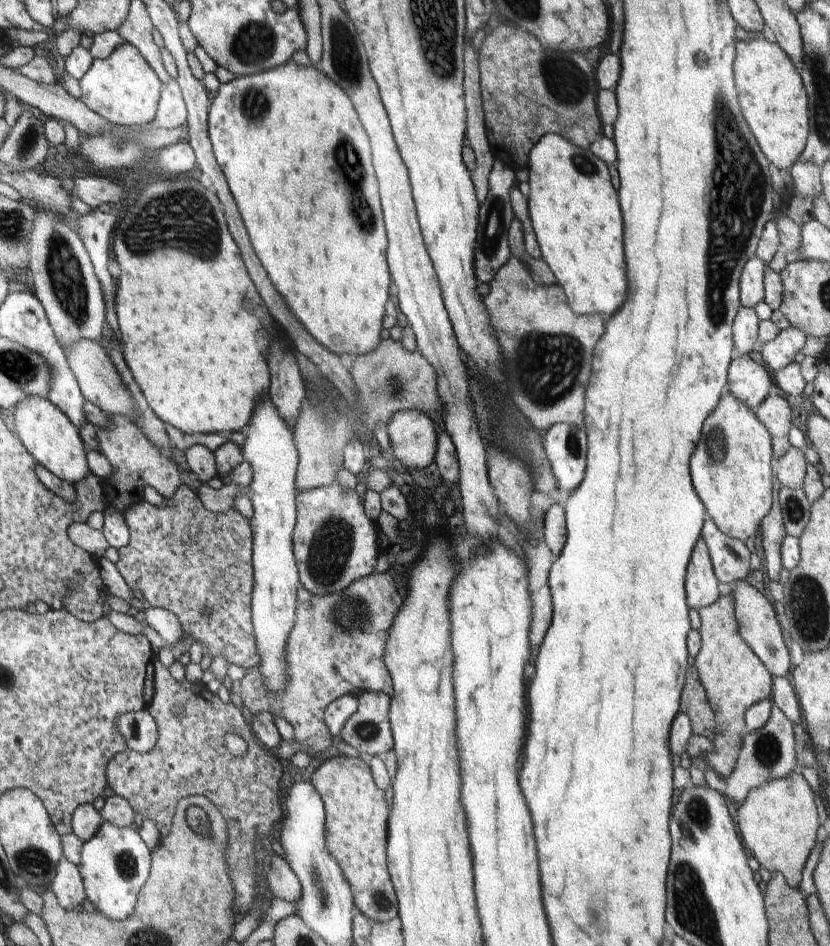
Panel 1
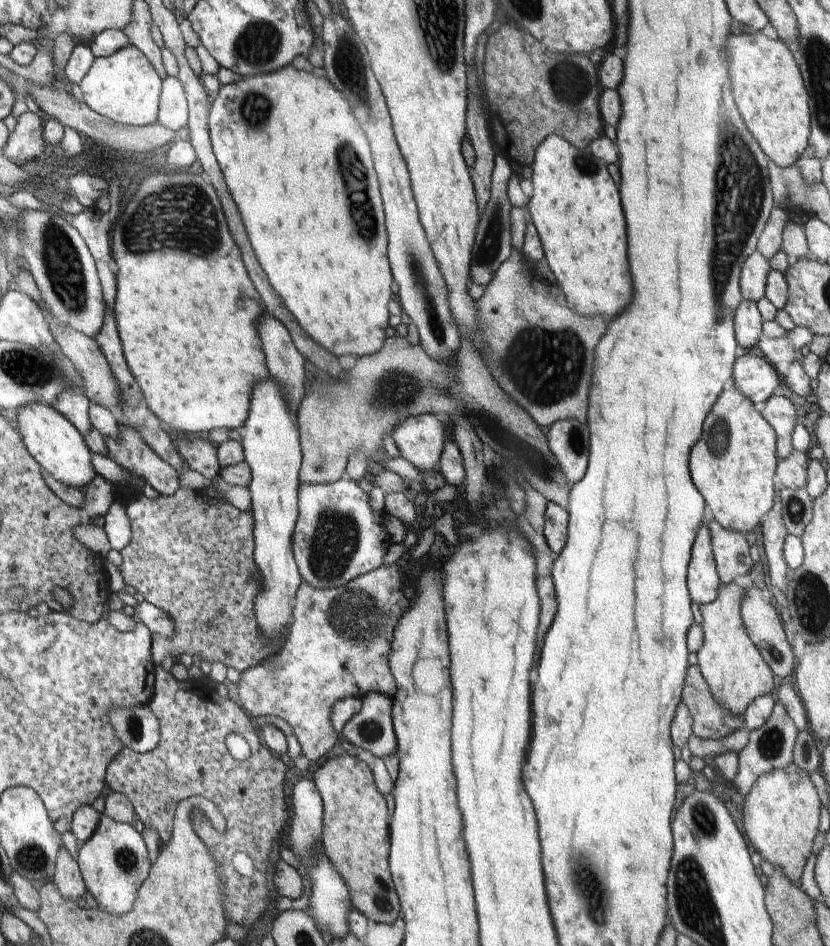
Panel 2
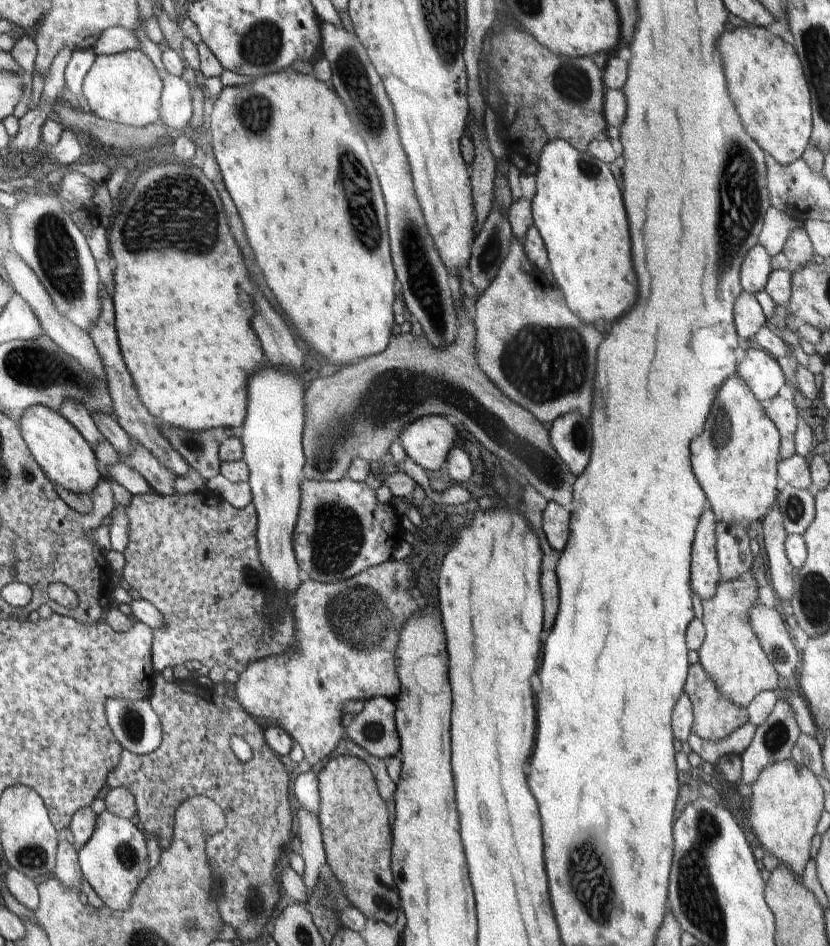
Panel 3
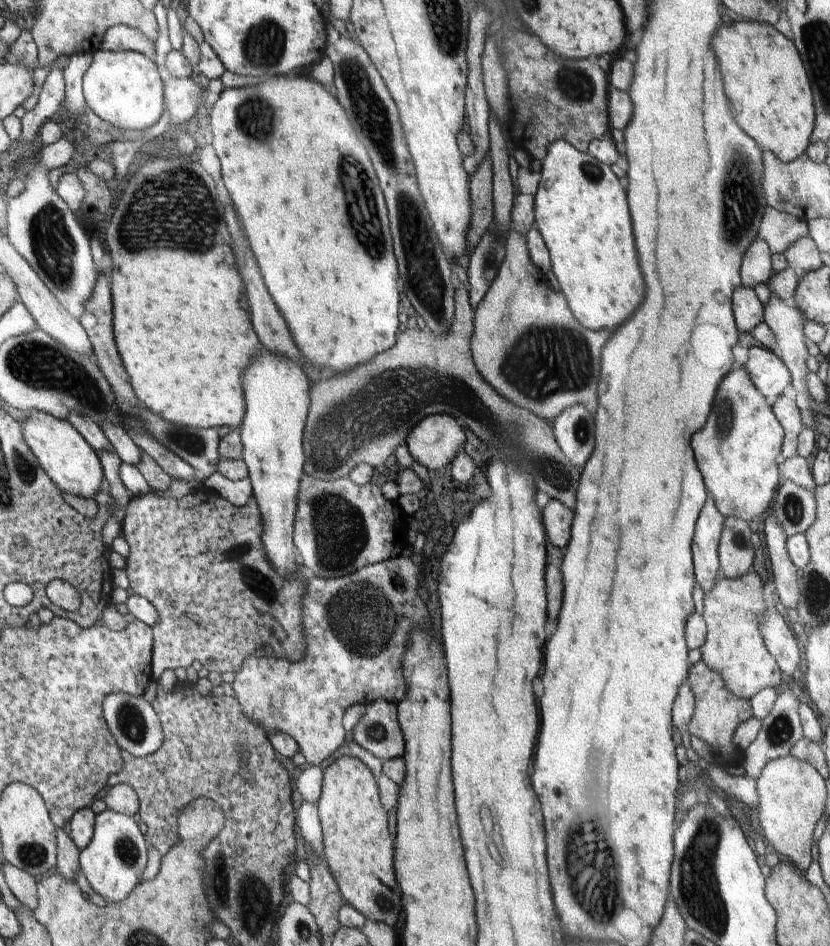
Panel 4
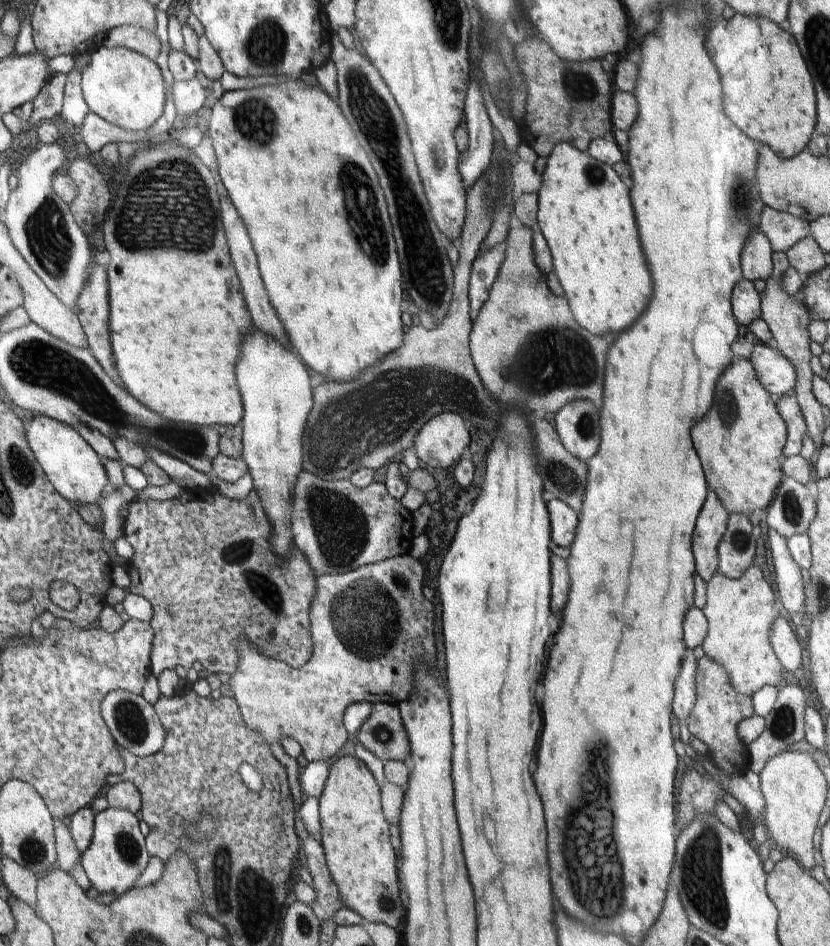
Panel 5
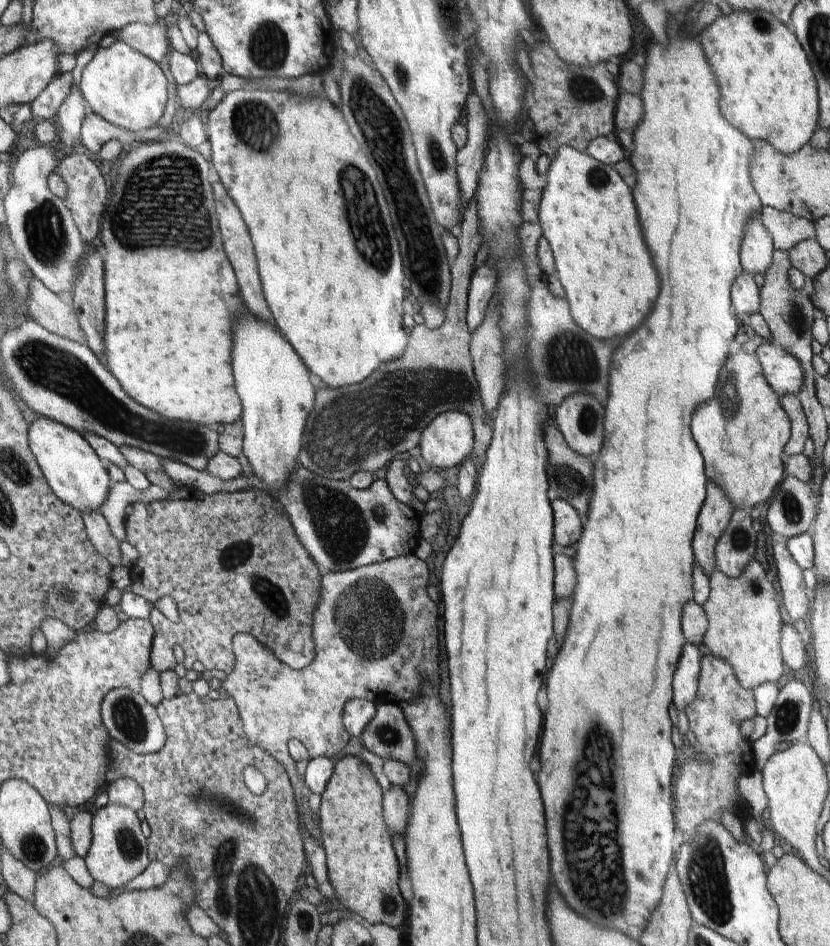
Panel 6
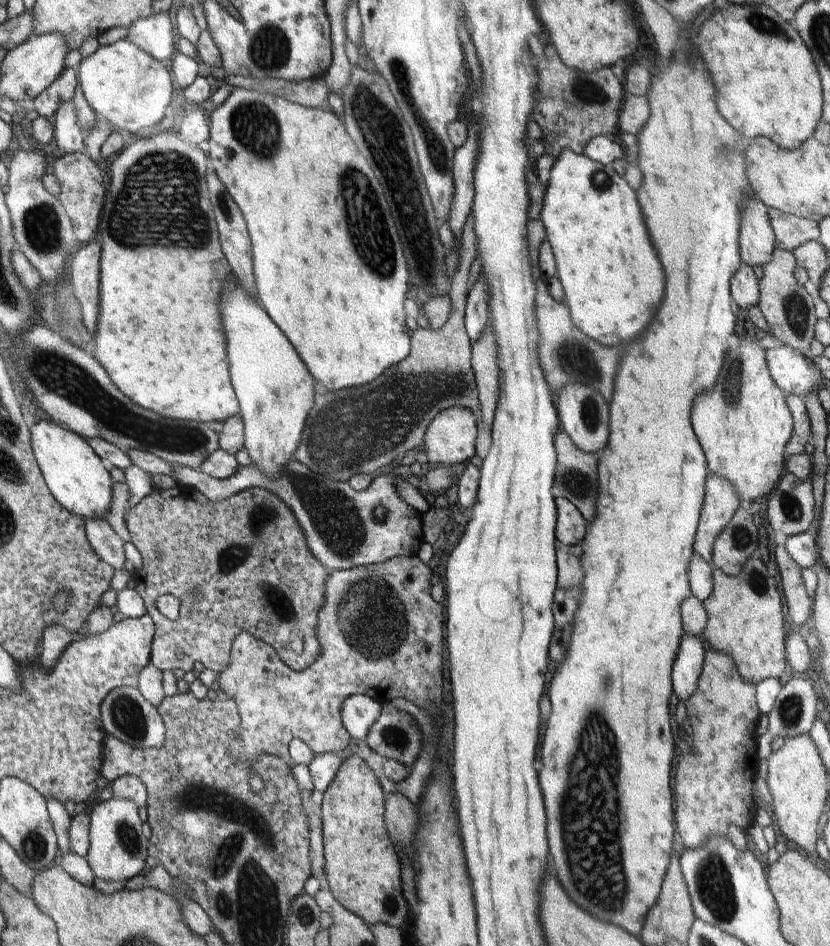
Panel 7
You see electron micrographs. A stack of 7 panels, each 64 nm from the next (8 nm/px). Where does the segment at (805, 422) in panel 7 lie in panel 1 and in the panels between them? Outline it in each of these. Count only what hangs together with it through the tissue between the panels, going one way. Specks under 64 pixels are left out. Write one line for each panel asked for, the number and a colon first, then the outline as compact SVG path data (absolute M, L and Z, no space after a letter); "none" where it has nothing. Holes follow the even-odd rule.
1: M767 396L755 410L753 414L757 416L757 420L765 426L765 430L769 430L771 436L771 448L773 448L773 458L781 458L785 454L785 450L789 450L789 442L787 442L787 432L793 426L791 424L791 410L787 406L787 402L779 396Z
2: M777 394L777 396L771 396L769 400L765 400L765 404L761 404L757 408L757 412L775 430L777 460L787 458L793 452L793 448L791 448L791 434L793 434L793 426L795 426L793 404L789 402L789 398L783 398Z
3: M779 396L771 398L765 404L765 414L771 418L773 426L777 428L781 440L779 440L779 460L787 460L795 456L795 432L799 426L797 406L789 400L783 400Z
4: M779 396L777 400L771 402L771 412L783 428L781 460L795 458L797 456L797 436L803 430L803 422L801 422L801 414L797 410L797 404L785 396Z
5: M781 396L775 402L777 402L777 412L783 418L785 428L787 428L783 458L799 456L801 454L801 440L807 434L807 428L805 428L805 422L801 418L801 410L797 406L797 400L793 396Z
6: M781 396L781 404L783 404L785 416L789 418L789 428L791 428L791 436L787 444L783 446L783 454L785 458L789 458L803 452L803 446L809 438L809 428L807 428L807 420L797 396Z

